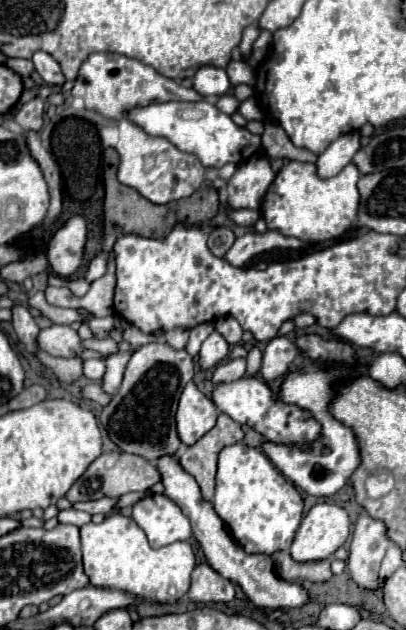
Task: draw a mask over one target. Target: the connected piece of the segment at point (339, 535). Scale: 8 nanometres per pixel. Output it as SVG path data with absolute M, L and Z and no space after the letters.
M320 502L304 516L292 542L290 556L298 562L330 558L346 542L348 534L348 512L338 504Z

